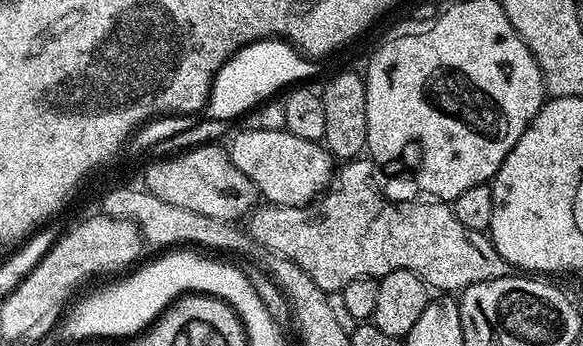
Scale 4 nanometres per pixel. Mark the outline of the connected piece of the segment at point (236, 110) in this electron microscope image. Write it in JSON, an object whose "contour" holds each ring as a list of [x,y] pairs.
{"contour":[[[264,39],[241,46],[224,66],[216,71],[212,80],[212,90],[208,93],[207,113],[216,118],[236,118],[247,115],[254,107],[261,105],[280,88],[304,82],[316,75],[321,63],[309,58],[291,43],[283,39]]]}

